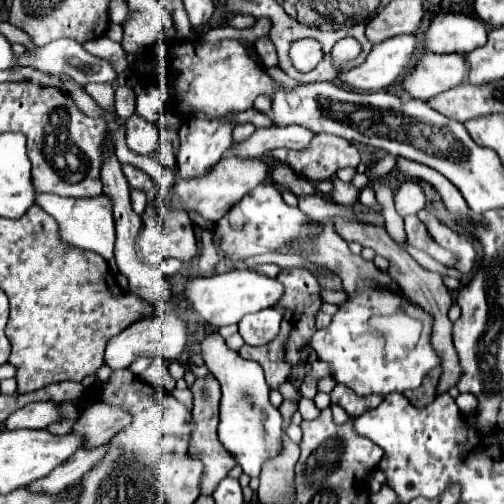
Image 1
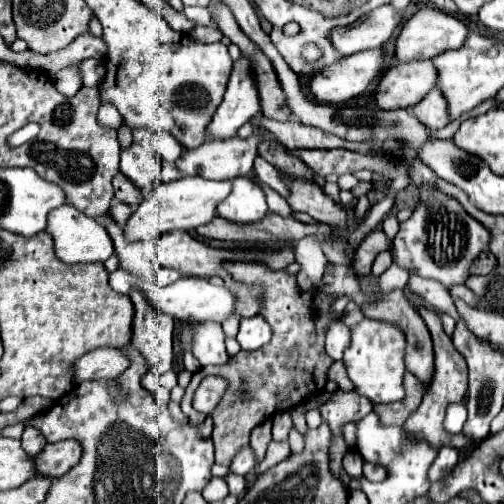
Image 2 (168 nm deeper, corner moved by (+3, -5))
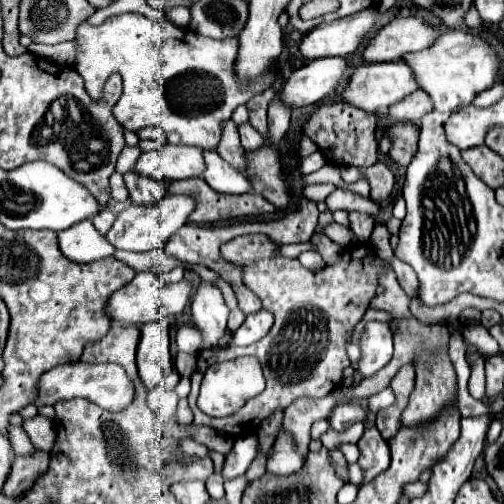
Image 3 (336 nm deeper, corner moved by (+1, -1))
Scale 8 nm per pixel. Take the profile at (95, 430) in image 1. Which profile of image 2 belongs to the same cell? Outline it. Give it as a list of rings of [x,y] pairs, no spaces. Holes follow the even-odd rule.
[[[63,440],[57,444],[45,444],[33,460],[39,468],[37,476],[63,476],[81,458],[81,448],[75,440]]]

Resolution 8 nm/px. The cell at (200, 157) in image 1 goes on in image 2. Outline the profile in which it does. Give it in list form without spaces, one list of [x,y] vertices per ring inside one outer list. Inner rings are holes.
[[[241,54],[241,58],[233,64],[225,98],[209,124],[209,140],[225,140],[235,136],[241,124],[261,112],[257,82],[253,76],[255,72],[251,68],[251,60]]]

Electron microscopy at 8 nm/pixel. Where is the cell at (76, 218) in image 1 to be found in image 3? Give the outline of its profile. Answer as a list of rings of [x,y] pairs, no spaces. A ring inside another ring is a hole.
[[[89,218],[59,232],[57,238],[61,252],[73,262],[87,264],[109,258],[115,252],[113,244],[109,244],[109,240],[93,226]]]

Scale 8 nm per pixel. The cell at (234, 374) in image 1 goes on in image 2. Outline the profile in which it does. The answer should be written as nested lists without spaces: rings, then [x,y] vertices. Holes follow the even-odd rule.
[[[209,320],[207,324],[193,324],[193,354],[201,362],[201,366],[225,364],[229,360],[223,340],[225,334],[221,324]]]

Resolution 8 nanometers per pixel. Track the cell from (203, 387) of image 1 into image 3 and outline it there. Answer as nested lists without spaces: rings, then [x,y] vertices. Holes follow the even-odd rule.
[[[265,234],[233,238],[225,242],[221,248],[225,248],[225,258],[241,268],[243,284],[255,296],[259,296],[259,300],[263,302],[263,310],[275,316],[271,332],[257,344],[245,348],[231,344],[227,348],[203,350],[197,356],[197,370],[191,376],[191,394],[189,394],[189,406],[195,414],[195,424],[209,426],[227,436],[237,438],[251,432],[253,428],[259,428],[259,424],[265,418],[269,418],[275,410],[285,410],[295,398],[299,396],[321,398],[341,384],[341,372],[351,364],[345,352],[343,336],[361,320],[361,316],[369,308],[369,302],[375,296],[377,276],[389,264],[381,260],[371,246],[361,242],[349,244],[335,266],[317,272],[309,272],[307,268],[301,266],[299,260],[277,254],[281,244],[269,240],[269,236]],[[239,356],[255,356],[259,360],[267,380],[267,388],[259,396],[245,402],[245,406],[241,406],[235,414],[227,418],[211,418],[203,414],[195,406],[203,372],[213,362],[233,360]]]

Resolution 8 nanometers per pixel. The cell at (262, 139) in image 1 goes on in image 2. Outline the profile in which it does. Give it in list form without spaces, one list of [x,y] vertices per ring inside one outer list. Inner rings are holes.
[[[253,134],[247,140],[241,140],[237,136],[233,136],[231,140],[215,140],[195,150],[185,150],[183,156],[175,162],[175,168],[179,168],[183,174],[203,176],[207,180],[229,180],[235,176],[247,176],[253,170],[253,160],[257,156],[259,142],[261,142],[261,136],[257,134]]]

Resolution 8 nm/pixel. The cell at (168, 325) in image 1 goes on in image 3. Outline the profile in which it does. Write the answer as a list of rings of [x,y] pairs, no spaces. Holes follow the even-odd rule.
[[[73,362],[73,364],[63,364],[63,366],[55,366],[53,370],[45,372],[39,380],[39,400],[35,402],[35,406],[43,406],[43,404],[55,404],[59,400],[67,400],[67,398],[89,398],[95,404],[99,404],[101,408],[109,410],[109,412],[121,412],[125,410],[133,398],[135,398],[135,386],[125,372],[125,368],[121,364],[113,364],[113,362],[99,362],[99,364],[89,364],[89,362]]]

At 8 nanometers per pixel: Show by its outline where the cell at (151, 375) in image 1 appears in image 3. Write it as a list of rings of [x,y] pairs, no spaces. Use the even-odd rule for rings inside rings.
[[[169,318],[139,326],[141,338],[137,346],[137,366],[139,366],[139,376],[147,390],[161,384],[163,378],[173,370],[171,350],[169,350],[171,344],[169,326],[171,326]]]

